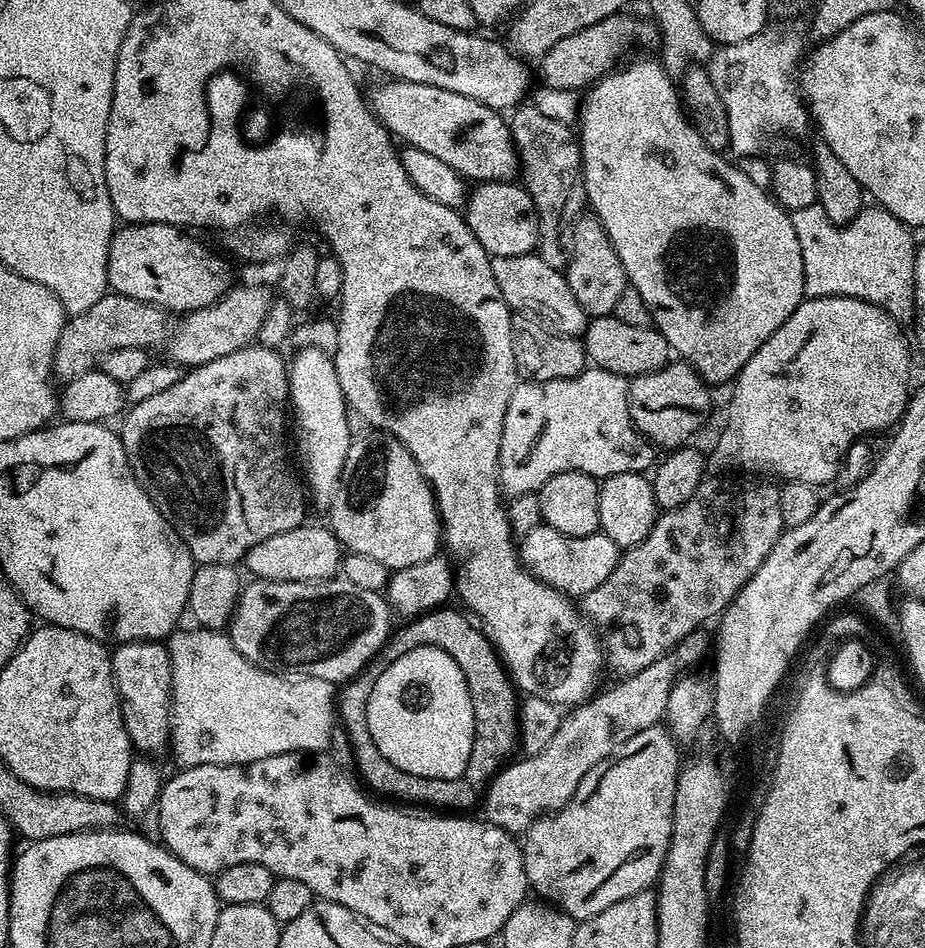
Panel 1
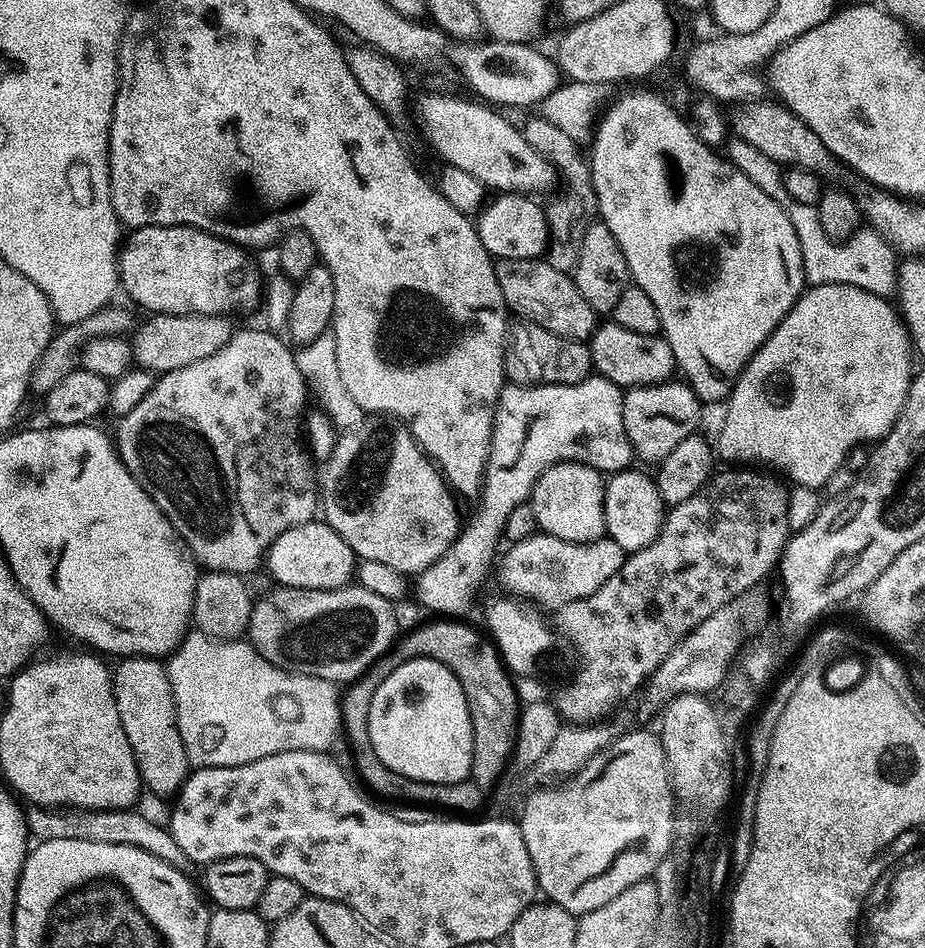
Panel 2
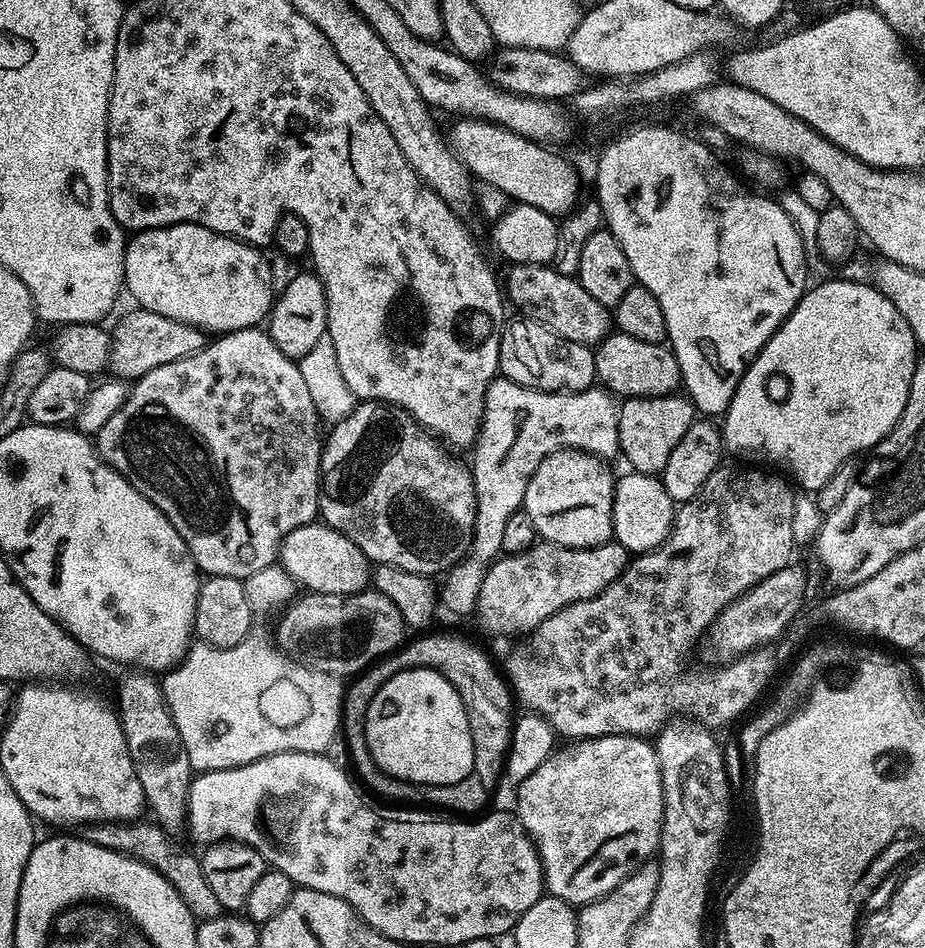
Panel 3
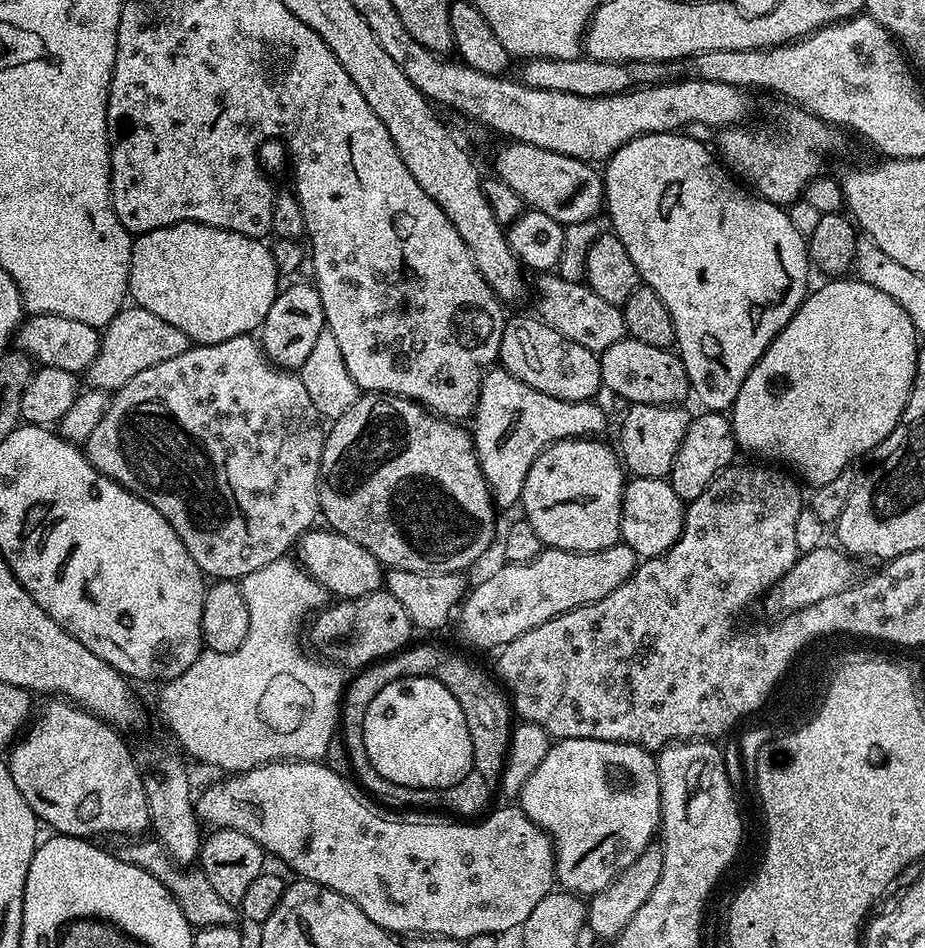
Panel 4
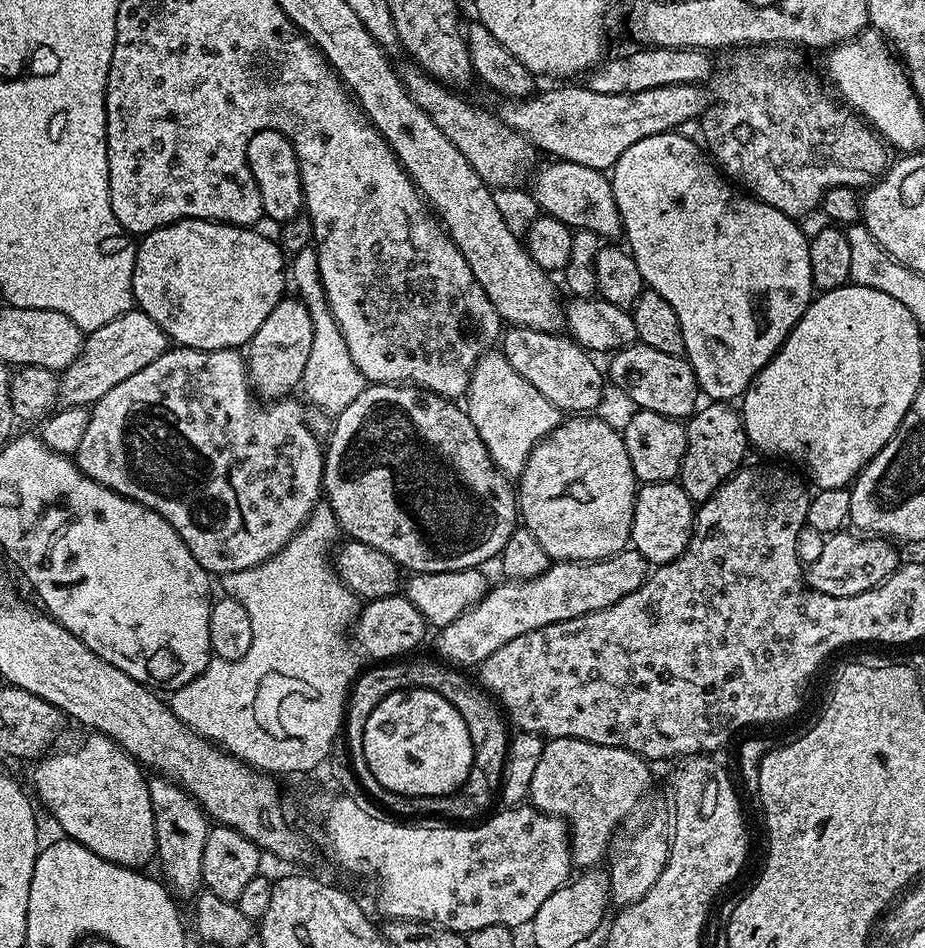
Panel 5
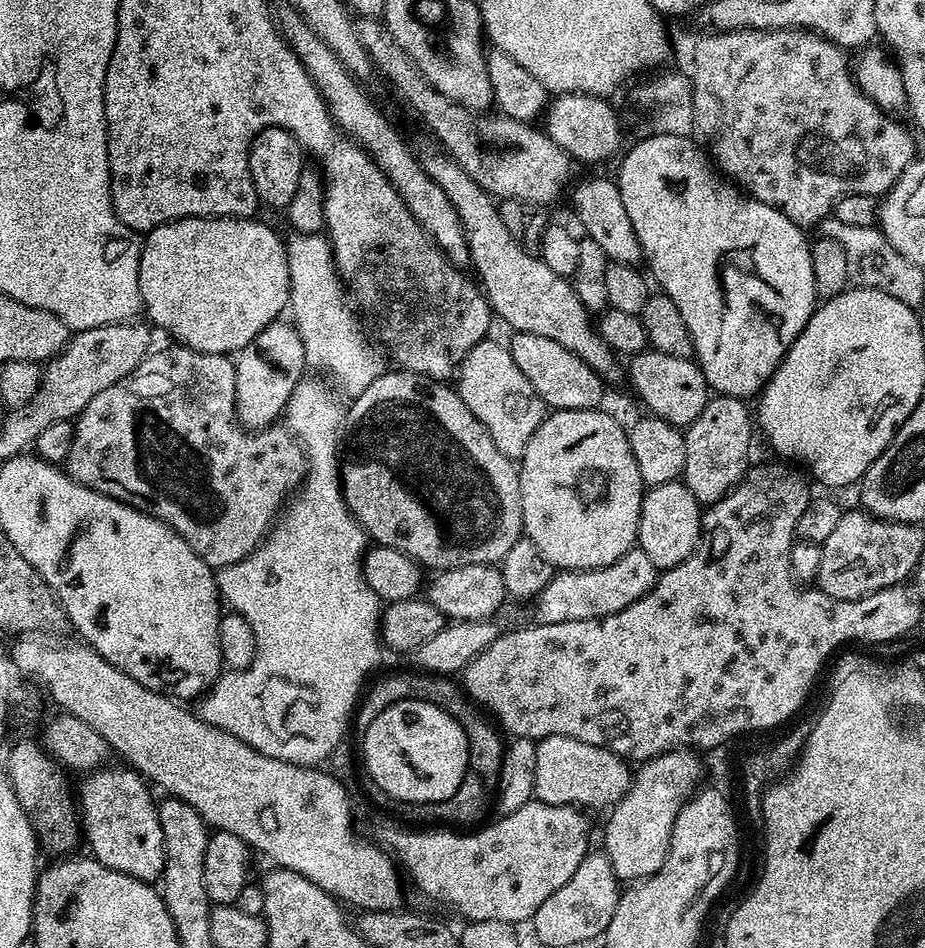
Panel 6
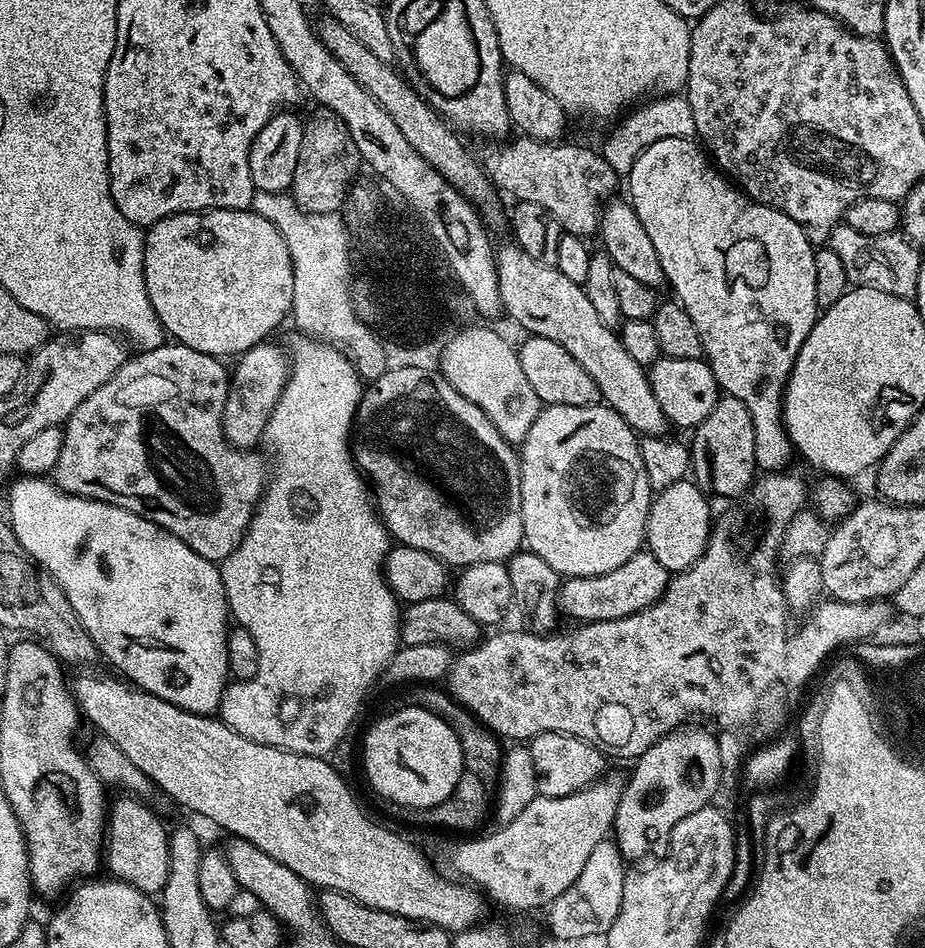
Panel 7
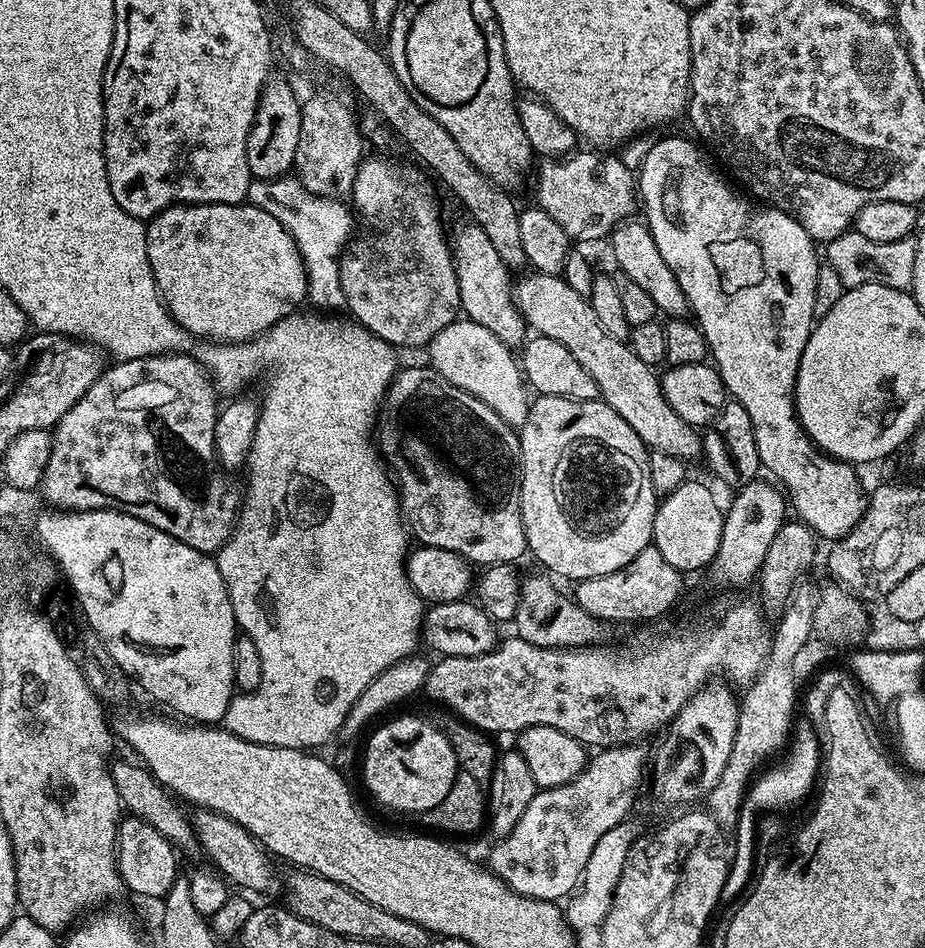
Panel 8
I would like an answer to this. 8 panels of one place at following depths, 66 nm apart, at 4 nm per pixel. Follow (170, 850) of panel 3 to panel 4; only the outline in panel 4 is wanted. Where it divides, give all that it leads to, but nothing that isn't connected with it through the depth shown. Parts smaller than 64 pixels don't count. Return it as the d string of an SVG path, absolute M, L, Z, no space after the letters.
M148 838L121 839L117 843L120 845L114 848L114 855L122 862L137 864L142 870L146 870L146 874L158 878L158 882L162 882L162 886L166 886L166 890L174 898L174 902L178 902L186 922L192 925L193 929L199 930L210 926L235 925L237 923L237 909L231 904L222 902L222 898L218 898L218 894L214 894L214 886L210 886L210 878L206 878L206 874L200 871L199 867L185 867L183 864L177 864L170 858L166 849L160 845L159 840L144 839Z

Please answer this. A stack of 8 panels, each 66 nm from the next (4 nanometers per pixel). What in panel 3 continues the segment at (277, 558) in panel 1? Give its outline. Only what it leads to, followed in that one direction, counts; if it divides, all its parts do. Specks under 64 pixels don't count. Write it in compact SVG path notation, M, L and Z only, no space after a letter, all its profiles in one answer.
M323 522L298 526L291 532L280 544L278 564L285 575L308 592L353 596L370 584L370 561L363 550L354 546L346 534Z

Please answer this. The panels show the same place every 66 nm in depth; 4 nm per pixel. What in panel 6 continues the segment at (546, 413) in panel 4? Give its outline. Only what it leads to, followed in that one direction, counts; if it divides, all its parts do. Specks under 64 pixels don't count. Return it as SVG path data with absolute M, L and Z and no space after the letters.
M492 339L478 342L460 363L458 391L470 414L474 414L474 418L486 426L490 438L494 438L494 446L498 446L502 454L519 461L526 442L530 442L534 430L538 430L545 418L546 405L534 386L530 386L526 374L518 370L518 362L514 362L511 351Z

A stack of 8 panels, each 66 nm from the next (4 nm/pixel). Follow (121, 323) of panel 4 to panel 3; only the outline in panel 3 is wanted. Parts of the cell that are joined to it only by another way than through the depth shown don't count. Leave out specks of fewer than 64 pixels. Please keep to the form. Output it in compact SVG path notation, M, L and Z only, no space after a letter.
M135 311L126 313L117 322L116 332L111 333L111 363L116 366L115 375L121 381L135 382L150 370L158 370L158 366L178 362L206 347L205 329L178 322L174 318L162 318L162 314Z

